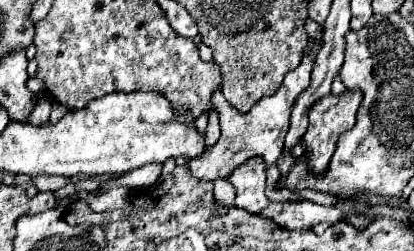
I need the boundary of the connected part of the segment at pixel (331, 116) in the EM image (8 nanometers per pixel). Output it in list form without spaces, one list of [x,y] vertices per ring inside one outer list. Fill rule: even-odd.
[[[357,91],[345,95],[327,95],[309,109],[309,129],[303,135],[303,145],[307,149],[307,167],[311,173],[325,175],[325,169],[329,165],[329,159],[333,157],[339,135],[355,125],[355,113],[359,105],[361,105],[361,93]]]

